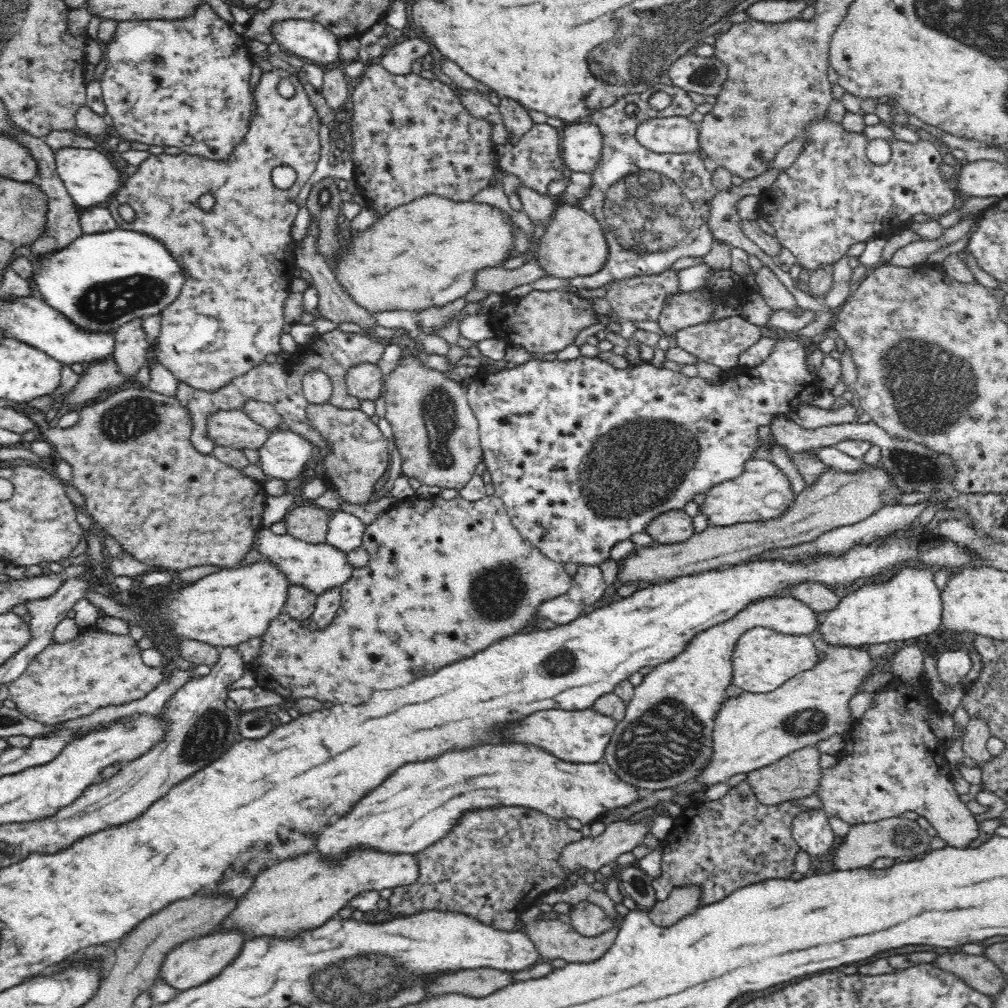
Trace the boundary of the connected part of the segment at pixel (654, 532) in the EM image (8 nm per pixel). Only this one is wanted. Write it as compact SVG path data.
M672 509L659 514L645 532L655 540L655 544L676 544L688 540L696 533L694 521L683 509Z

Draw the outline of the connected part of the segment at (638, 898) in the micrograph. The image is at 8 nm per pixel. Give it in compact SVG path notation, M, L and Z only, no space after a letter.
M625 863L617 879L624 896L632 898L640 910L648 912L658 902L654 877L642 869Z

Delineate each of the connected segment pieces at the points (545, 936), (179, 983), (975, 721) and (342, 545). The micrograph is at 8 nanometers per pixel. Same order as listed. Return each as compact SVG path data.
M535 903L519 916L519 923L521 923L519 929L523 930L532 939L538 952L544 956L546 961L562 958L567 963L589 963L602 958L615 941L623 922L623 916L616 913L612 919L614 925L608 932L588 937L577 933L570 924L560 921L559 918L556 920L540 920L538 916L540 916L540 910Z
M212 931L203 937L194 937L174 947L164 959L158 980L176 989L176 992L185 991L206 984L218 976L238 954L240 944L244 942L244 935L238 931Z
M970 717L963 740L963 752L976 763L983 764L993 759L986 750L986 742L992 736L990 726L982 717Z
M334 511L329 520L327 543L338 550L350 552L361 546L366 525L368 524L350 513Z

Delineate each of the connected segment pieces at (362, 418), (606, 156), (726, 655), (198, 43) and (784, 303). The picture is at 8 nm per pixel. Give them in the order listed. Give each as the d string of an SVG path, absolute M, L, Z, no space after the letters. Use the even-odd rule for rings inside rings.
M309 403L307 419L331 444L331 453L325 458L325 482L337 490L341 500L364 504L368 502L374 486L386 474L390 464L391 442L378 429L376 419L370 419L360 409L338 409L330 403Z
M664 74L664 82L660 82L654 89L645 90L640 94L629 94L616 102L616 105L594 112L587 123L597 126L602 132L603 150L598 167L592 172L592 188L587 196L577 201L582 210L593 214L601 224L610 256L605 265L597 272L588 276L576 276L570 279L570 284L580 290L592 290L601 286L608 286L612 281L626 281L632 277L648 277L668 270L676 260L682 257L704 257L710 253L713 246L713 234L708 231L708 212L711 200L717 192L710 174L704 166L704 159L698 153L684 154L656 154L643 148L635 138L640 122L655 116L690 117L697 112L697 106L689 93L674 85L668 74ZM658 91L666 92L672 100L666 111L657 112L649 104L650 97ZM628 105L636 105L638 112L631 116L627 113Z
M768 598L748 605L743 613L726 622L700 633L693 638L688 650L676 656L674 662L653 668L639 686L634 687L634 696L627 702L625 718L617 722L615 732L605 750L604 760L624 782L652 791L674 788L698 778L711 763L713 757L713 734L716 718L723 702L728 698L726 688L733 682L734 663L732 656L740 636L754 628L763 627L789 635L809 635L818 630L822 620L819 614L804 602L790 598Z
M206 3L196 9L193 17L180 20L156 19L156 20L130 20L120 21L114 37L104 44L106 58L108 58L108 68L101 75L101 85L106 112L114 119L112 128L115 135L124 141L134 141L158 147L176 147L182 153L190 155L202 155L206 158L224 160L232 155L234 148L246 137L252 116L252 95L250 94L250 75L254 64L253 53L248 46L248 40L236 33L232 24L224 21Z
M763 266L755 272L754 280L759 288L758 292L764 297L772 312L784 310L791 312L795 317L800 318L803 311L796 303L796 298L770 268Z

